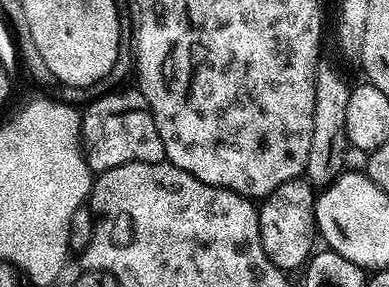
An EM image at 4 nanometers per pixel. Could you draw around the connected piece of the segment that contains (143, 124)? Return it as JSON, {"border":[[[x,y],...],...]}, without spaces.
{"border":[[[124,92],[107,93],[83,110],[82,148],[93,174],[99,175],[126,163],[158,163],[165,160],[164,144],[143,93]]]}

